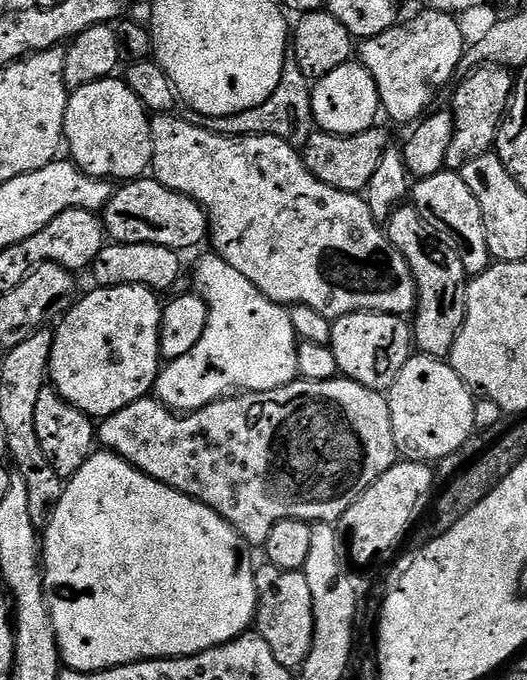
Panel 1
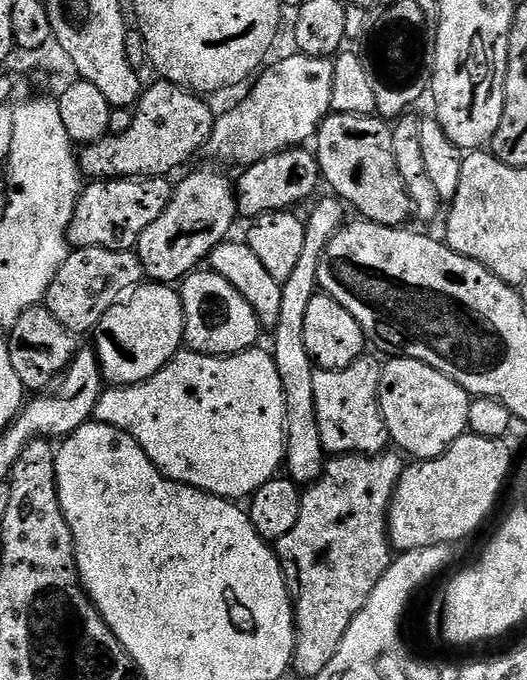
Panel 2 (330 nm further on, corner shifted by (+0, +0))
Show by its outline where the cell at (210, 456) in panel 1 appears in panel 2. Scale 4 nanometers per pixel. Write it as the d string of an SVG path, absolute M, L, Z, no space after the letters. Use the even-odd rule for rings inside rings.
M365 354L349 368L333 372L317 370L314 374L314 406L325 453L332 456L376 456L389 447L388 427L380 409L381 367L381 361Z

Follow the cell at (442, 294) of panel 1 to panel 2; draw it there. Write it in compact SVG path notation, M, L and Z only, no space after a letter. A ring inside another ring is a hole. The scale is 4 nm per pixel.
M332 112L325 116L314 137L316 161L325 185L329 184L331 191L343 200L349 209L357 208L359 215L371 224L381 224L391 228L407 225L408 219L413 219L414 209L412 199L406 190L406 182L402 182L402 174L398 170L398 162L394 158L393 125L389 121L373 114L342 114Z

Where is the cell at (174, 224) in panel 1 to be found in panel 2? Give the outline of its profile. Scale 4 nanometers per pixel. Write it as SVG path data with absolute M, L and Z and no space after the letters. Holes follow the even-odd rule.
M304 146L270 154L265 160L247 165L241 172L244 173L240 177L237 175L234 180L236 210L241 217L248 216L247 218L255 218L267 212L287 212L295 209L295 204L308 199L311 201L317 195L316 187L321 187L322 184L315 151Z

